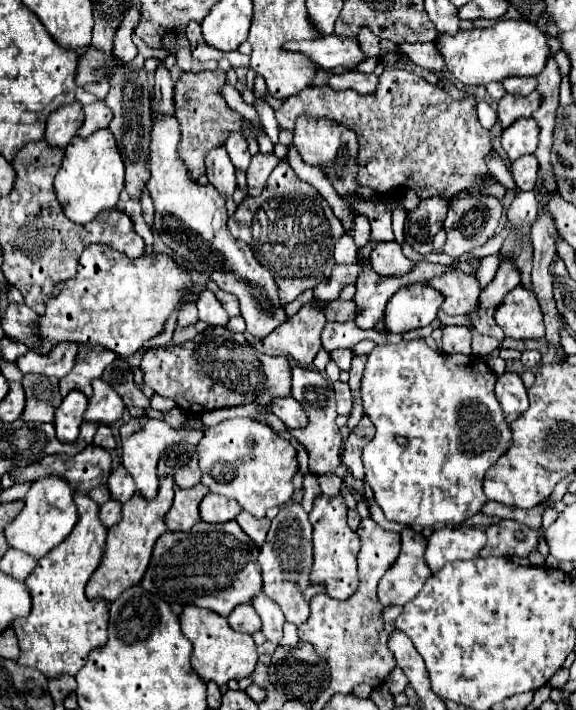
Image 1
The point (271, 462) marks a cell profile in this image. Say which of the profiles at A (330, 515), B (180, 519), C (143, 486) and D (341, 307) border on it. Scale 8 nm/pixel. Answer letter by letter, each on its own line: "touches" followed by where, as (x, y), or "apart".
A: apart
B: touches (205, 486)
C: touches (200, 439)
D: apart

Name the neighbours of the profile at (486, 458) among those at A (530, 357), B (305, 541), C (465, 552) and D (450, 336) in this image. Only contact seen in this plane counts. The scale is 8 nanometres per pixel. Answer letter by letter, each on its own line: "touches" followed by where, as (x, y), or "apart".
A: apart
B: apart
C: touches (454, 526)
D: touches (457, 354)

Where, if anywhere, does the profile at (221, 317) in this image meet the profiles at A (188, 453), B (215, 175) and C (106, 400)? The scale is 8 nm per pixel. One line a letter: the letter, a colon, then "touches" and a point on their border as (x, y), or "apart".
A: apart
B: apart
C: apart

